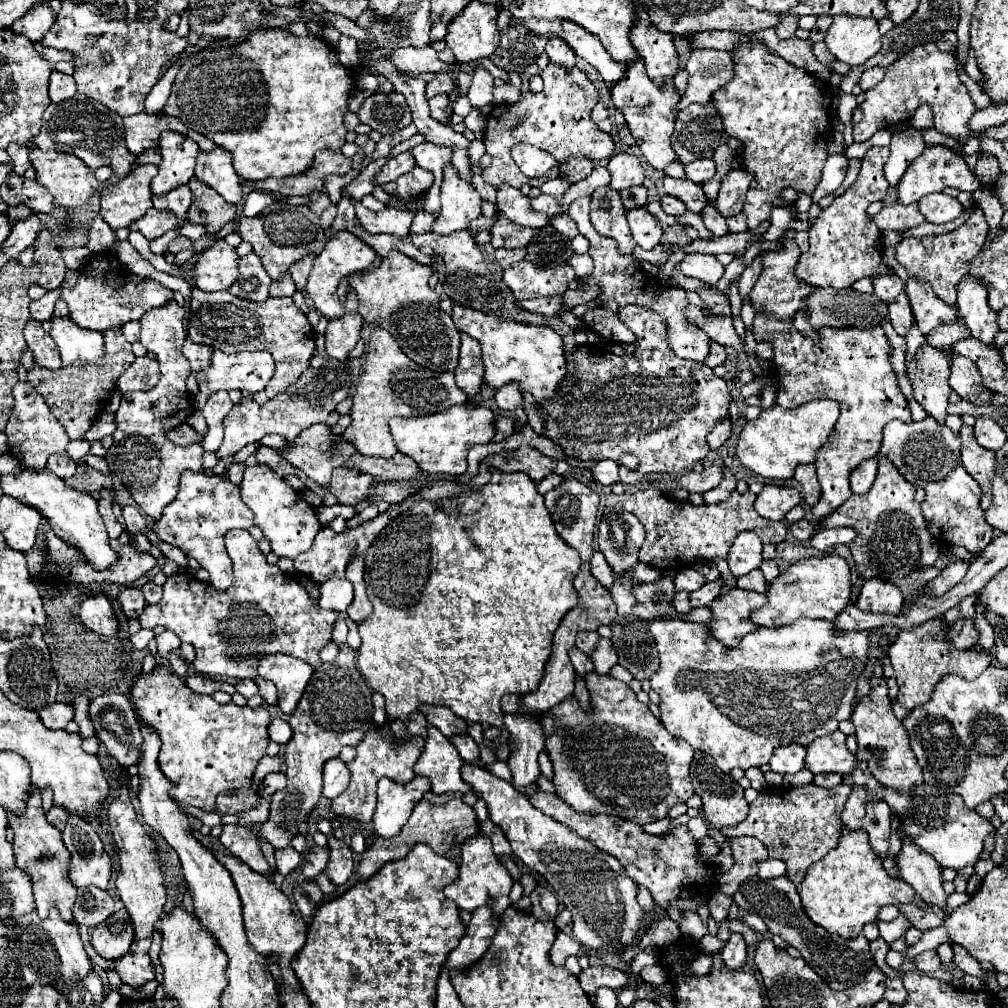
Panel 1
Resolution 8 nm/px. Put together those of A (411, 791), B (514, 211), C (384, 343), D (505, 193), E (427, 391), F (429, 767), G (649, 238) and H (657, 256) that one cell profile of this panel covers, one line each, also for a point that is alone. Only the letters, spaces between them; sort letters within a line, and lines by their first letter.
A
B D
C E
F
G
H

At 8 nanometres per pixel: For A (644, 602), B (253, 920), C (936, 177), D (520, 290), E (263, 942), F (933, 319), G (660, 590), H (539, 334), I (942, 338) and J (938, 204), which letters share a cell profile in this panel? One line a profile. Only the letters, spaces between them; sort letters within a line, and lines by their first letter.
A G
B E
C
D
F
H
I
J

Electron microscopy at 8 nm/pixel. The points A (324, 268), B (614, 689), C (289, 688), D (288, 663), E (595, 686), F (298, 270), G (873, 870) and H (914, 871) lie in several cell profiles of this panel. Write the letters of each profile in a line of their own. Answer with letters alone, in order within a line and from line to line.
A
B E
C D
F
G
H

